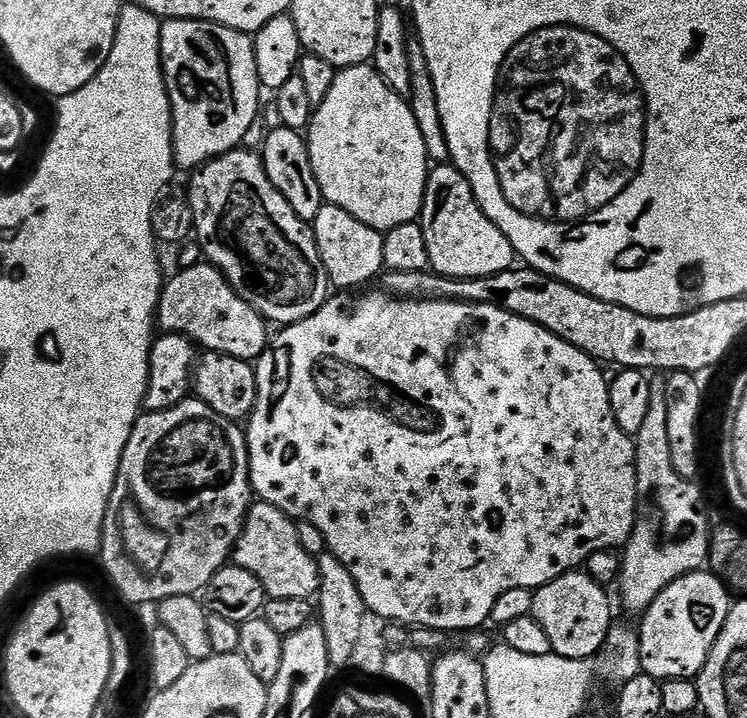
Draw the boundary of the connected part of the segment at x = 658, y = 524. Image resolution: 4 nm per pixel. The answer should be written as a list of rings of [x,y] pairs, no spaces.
[[[663,383],[652,384],[650,410],[642,430],[634,437],[636,445],[636,525],[622,549],[620,600],[635,614],[643,614],[678,578],[701,571],[708,558],[710,519],[704,513],[704,496],[695,483],[682,479],[670,458],[668,394]]]

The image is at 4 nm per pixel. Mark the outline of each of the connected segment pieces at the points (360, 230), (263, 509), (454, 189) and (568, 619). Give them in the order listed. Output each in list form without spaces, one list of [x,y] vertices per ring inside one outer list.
[[[321,203],[318,214],[310,221],[310,227],[316,239],[318,254],[322,258],[322,266],[328,275],[329,285],[333,289],[360,288],[385,271],[382,258],[383,235],[366,226],[366,222],[358,222],[354,214],[346,214],[342,206]]]
[[[263,502],[253,503],[236,543],[234,562],[250,570],[271,598],[306,598],[312,600],[321,591],[320,566],[317,557],[306,554],[298,538],[297,521],[282,510]]]
[[[437,163],[429,171],[418,222],[422,226],[422,234],[426,234],[428,267],[439,276],[448,276],[451,280],[486,278],[490,274],[505,272],[507,268],[513,267],[517,259],[516,251],[510,246],[506,234],[502,234],[502,230],[498,230],[498,226],[494,226],[494,222],[490,222],[490,218],[482,214],[470,190],[470,182],[466,182],[466,178],[451,163]]]
[[[573,570],[554,578],[550,583],[535,589],[532,594],[532,616],[550,637],[553,653],[571,660],[592,660],[604,647],[608,633],[613,631],[612,604],[608,601],[605,585],[594,582],[583,570]]]

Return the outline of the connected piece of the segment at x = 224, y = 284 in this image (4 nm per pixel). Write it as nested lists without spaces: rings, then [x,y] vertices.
[[[207,262],[198,263],[188,269],[179,269],[165,281],[163,294],[159,298],[157,312],[159,329],[169,335],[185,336],[205,351],[225,353],[239,360],[254,362],[259,359],[270,342],[267,321],[229,286],[228,279],[214,265]]]

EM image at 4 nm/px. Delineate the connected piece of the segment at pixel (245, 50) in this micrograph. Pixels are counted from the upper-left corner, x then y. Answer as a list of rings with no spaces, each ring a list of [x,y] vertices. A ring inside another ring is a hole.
[[[164,20],[160,26],[160,61],[164,71],[166,90],[172,107],[172,154],[177,169],[188,168],[187,170],[199,170],[210,160],[218,156],[224,156],[227,152],[239,149],[243,142],[243,135],[249,129],[250,124],[261,115],[262,89],[258,78],[258,66],[254,62],[254,40],[251,35],[243,32],[236,32],[221,24],[212,24],[209,20]]]

